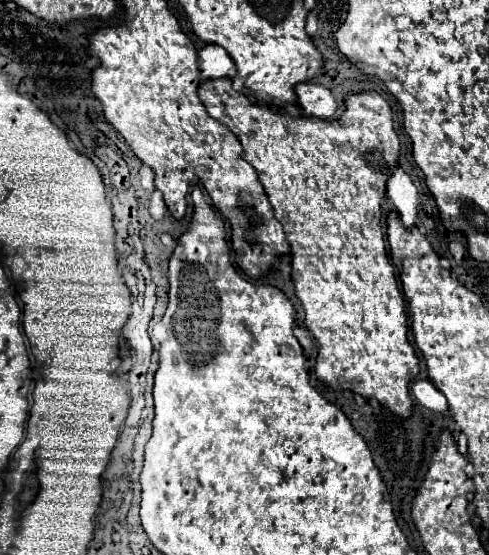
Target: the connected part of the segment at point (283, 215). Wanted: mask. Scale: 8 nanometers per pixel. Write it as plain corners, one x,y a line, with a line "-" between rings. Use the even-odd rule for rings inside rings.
229,77
203,81
199,99
207,113
227,125
243,145
245,159
259,173
259,181
283,225
291,247
291,279
295,295
305,309
305,327
317,343
317,377
333,389
347,389
363,397
375,397
401,417
411,413
409,383
419,373
419,361
407,341
407,311
401,299
393,265
389,263
383,229
381,201
391,169
397,165
399,139
393,131
391,107
375,91
345,95
345,109
339,119
293,117
265,105
259,107
247,95
233,89

